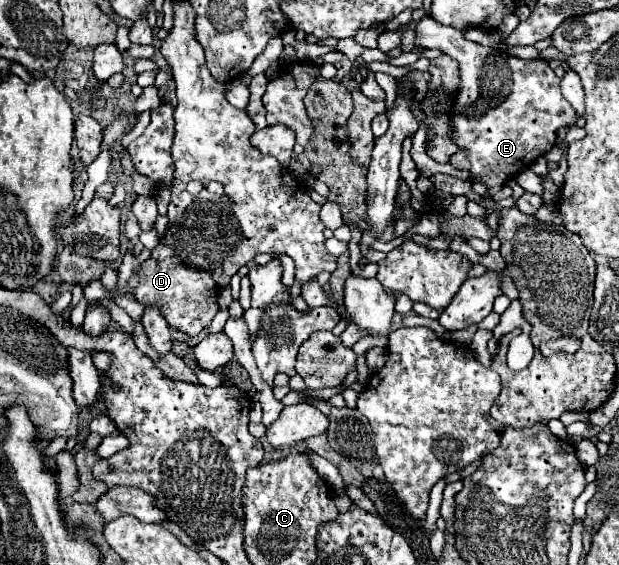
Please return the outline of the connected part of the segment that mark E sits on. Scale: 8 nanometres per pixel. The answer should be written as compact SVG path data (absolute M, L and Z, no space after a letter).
M422 17L418 23L414 23L414 33L416 33L416 45L428 49L430 47L440 49L460 63L462 83L454 95L454 103L450 111L450 133L448 133L450 141L458 145L458 151L450 157L450 165L456 169L470 171L468 177L470 183L484 183L488 189L486 197L500 191L508 179L528 169L538 157L546 155L556 145L556 133L560 127L574 125L576 111L562 97L560 77L552 71L552 67L546 61L542 59L524 61L496 47L484 47L472 43L464 37L462 31L454 27L442 27L432 17Z

